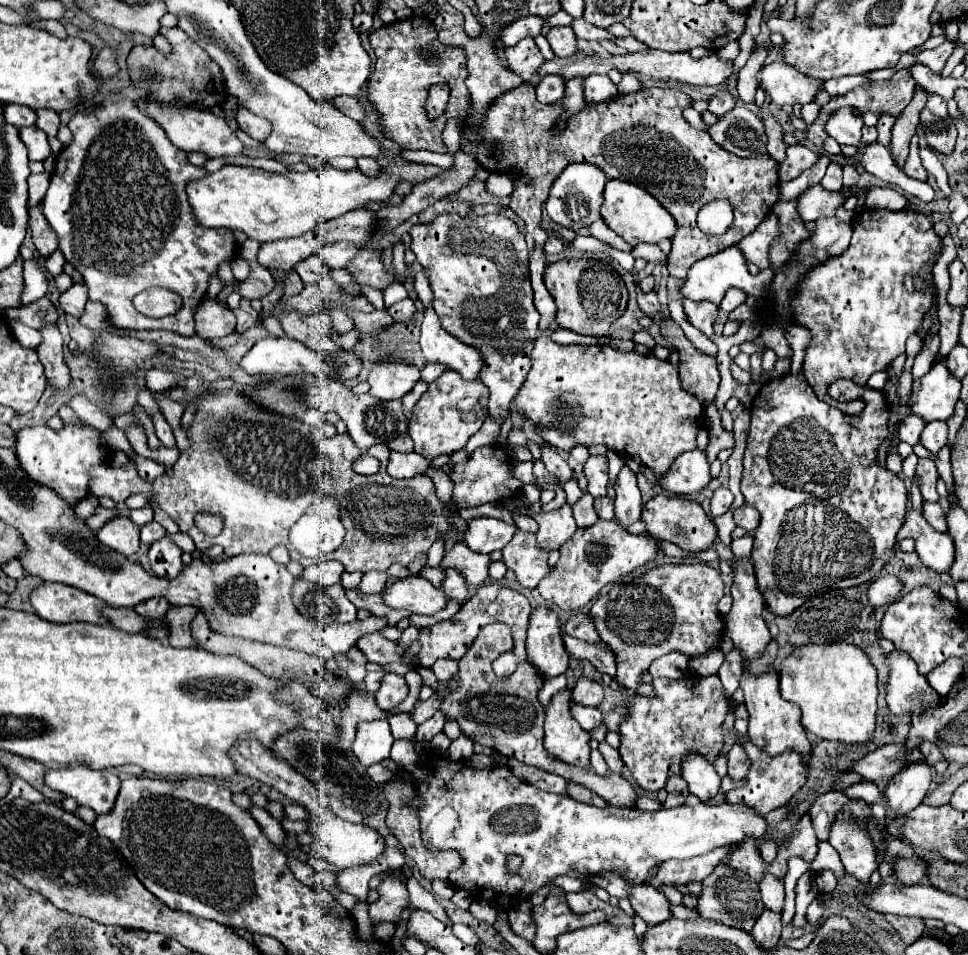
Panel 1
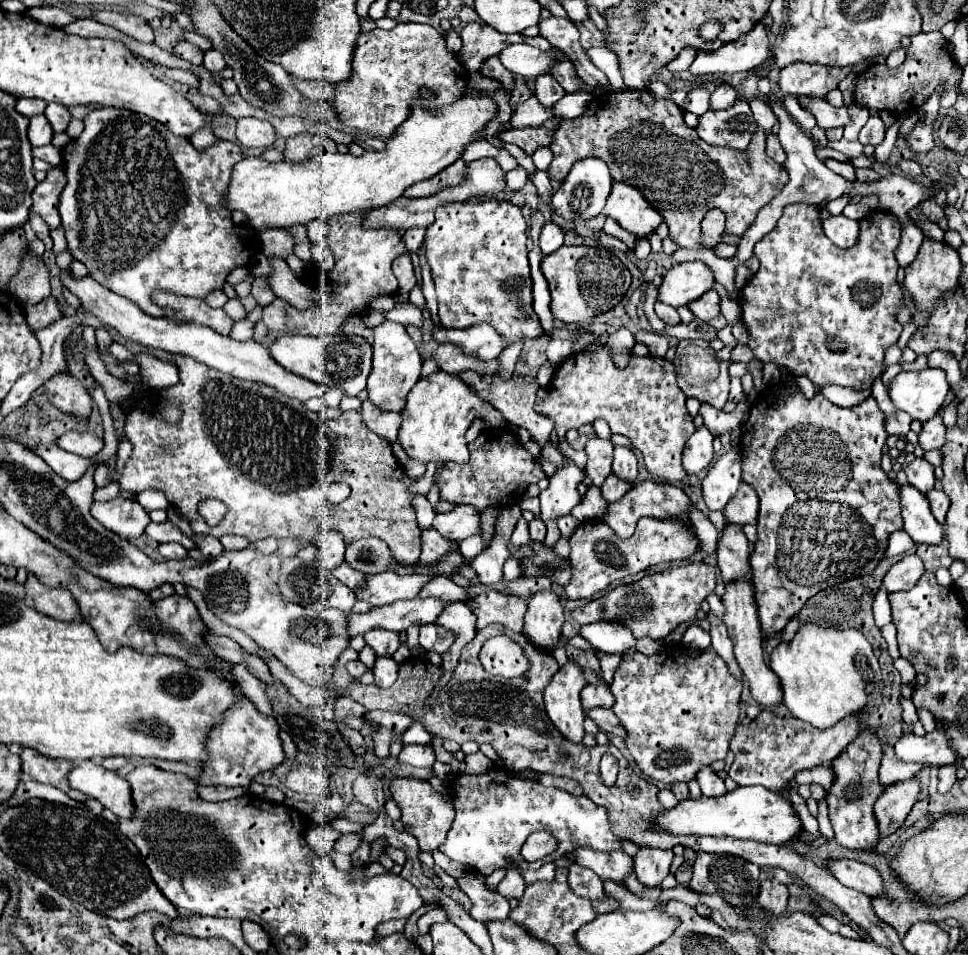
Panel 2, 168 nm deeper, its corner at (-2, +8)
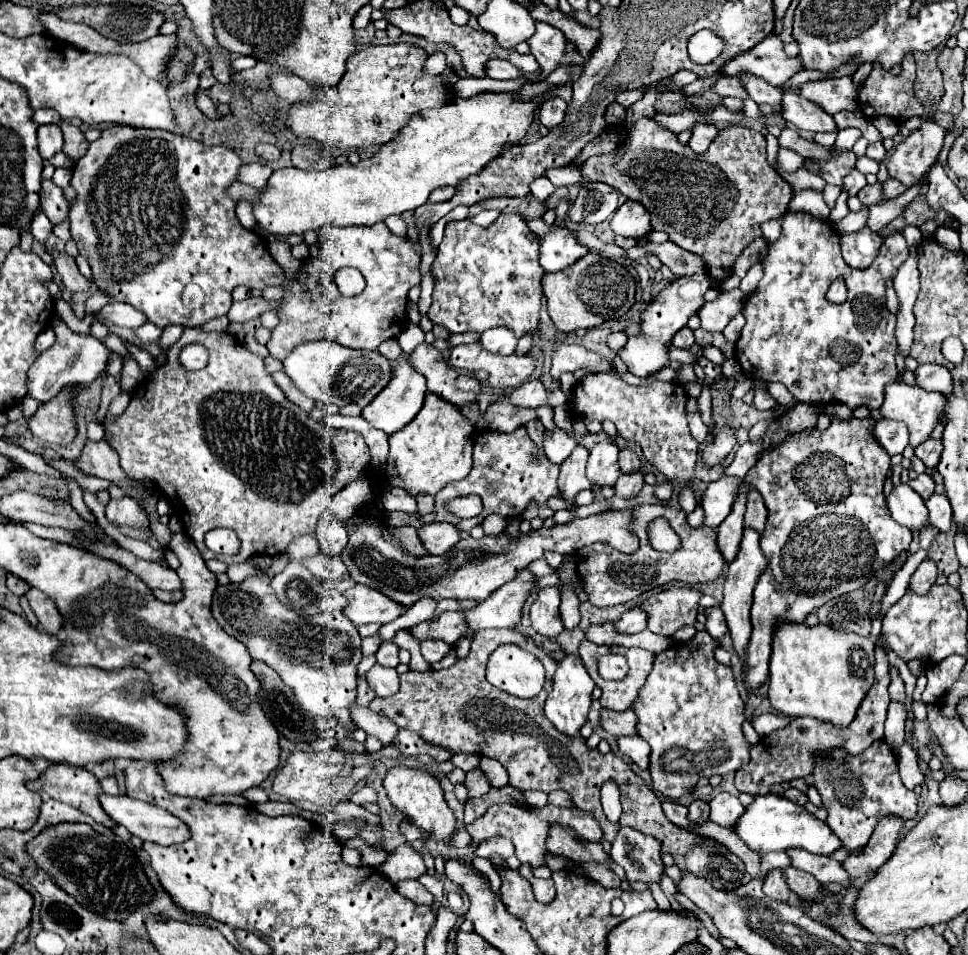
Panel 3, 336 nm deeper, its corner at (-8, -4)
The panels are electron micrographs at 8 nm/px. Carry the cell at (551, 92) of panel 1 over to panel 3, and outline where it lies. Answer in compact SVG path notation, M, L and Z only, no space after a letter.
M549 98L541 104L539 108L539 122L545 128L555 128L563 118L565 118L565 110L567 110L567 102L561 98Z

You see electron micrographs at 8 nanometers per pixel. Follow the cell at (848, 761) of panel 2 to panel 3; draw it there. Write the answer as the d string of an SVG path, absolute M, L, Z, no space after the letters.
M875 740L859 756L845 750L817 752L811 776L823 806L829 810L827 824L847 850L863 848L881 818L897 816L909 820L917 814L917 794L903 786L897 772L897 752L885 740Z

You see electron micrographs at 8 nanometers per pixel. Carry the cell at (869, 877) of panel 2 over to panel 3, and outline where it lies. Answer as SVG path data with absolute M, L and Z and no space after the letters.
M793 848L787 850L789 858L791 858L791 866L803 872L809 872L811 876L815 876L821 884L823 882L839 882L845 888L851 886L851 880L847 876L847 872L841 868L841 864L837 860L833 860L831 856L815 856L809 854L807 850L801 848Z

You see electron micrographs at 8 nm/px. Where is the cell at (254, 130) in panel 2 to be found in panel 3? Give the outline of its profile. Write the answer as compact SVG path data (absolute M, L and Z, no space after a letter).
M259 144L255 152L257 152L257 156L263 158L265 162L275 162L275 160L279 160L279 156L281 156L279 148L275 148L273 144Z

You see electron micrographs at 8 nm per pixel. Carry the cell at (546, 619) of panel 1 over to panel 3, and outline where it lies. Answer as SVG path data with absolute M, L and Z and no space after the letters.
M547 586L535 594L535 602L531 604L531 624L539 634L547 638L553 638L563 632L559 602L561 602L559 588Z

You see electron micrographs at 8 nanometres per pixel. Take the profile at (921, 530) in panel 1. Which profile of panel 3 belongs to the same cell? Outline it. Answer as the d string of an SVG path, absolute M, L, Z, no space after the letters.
M897 484L893 492L887 496L887 508L899 524L907 528L917 528L921 530L923 526L929 524L929 512L925 508L925 502L921 496L911 490L907 484Z

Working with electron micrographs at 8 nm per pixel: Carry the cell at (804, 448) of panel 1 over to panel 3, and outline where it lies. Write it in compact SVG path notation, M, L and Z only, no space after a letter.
M831 418L831 426L821 432L793 434L775 450L761 454L759 462L747 472L745 482L757 488L769 510L765 532L761 534L761 550L769 560L767 570L761 574L755 586L755 598L751 608L751 638L745 648L743 682L749 692L761 688L769 678L769 656L773 628L781 620L803 622L809 612L819 610L821 604L837 598L839 594L859 590L869 578L879 574L901 552L909 550L913 540L911 530L897 524L885 504L883 482L889 472L889 456L873 440L873 420L839 420Z

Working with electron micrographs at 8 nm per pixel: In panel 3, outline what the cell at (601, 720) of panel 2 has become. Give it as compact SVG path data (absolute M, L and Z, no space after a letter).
M623 736L617 740L619 750L629 756L641 770L649 768L649 744L639 736Z

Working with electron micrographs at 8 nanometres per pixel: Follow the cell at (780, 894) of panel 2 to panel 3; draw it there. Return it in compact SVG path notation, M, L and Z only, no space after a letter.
M769 870L767 876L765 876L765 882L763 882L763 892L771 898L777 898L777 900L783 900L787 902L789 900L789 886L785 882L785 876L783 876L783 870Z

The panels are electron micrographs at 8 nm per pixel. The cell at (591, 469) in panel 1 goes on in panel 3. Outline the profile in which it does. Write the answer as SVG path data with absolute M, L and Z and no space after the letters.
M601 440L593 446L587 462L587 478L599 486L615 486L621 476L621 468L617 462L617 444L613 440Z

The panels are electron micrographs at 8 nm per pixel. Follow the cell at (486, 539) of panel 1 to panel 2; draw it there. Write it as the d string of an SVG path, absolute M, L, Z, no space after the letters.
M457 506L447 514L437 514L433 528L447 540L461 542L481 534L481 512L475 506Z

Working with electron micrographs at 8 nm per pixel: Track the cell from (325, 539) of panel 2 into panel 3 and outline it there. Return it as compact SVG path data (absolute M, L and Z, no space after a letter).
M323 512L315 532L319 546L325 554L339 556L347 544L347 530L341 520L337 520L331 512Z

